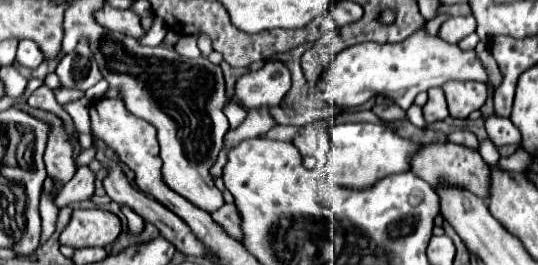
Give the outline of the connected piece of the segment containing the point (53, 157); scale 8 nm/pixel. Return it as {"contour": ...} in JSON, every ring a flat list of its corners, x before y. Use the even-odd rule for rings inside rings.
{"contour":[[20,104,18,108,52,124,52,132,50,132,50,138,48,138,46,154,44,154,44,164,46,164,48,178,52,178,56,182,56,186,64,186,74,176,76,168,74,168,74,162,72,162,72,144,70,144,70,140,64,132,62,120,58,116,50,114,50,112,30,108,28,104]]}

